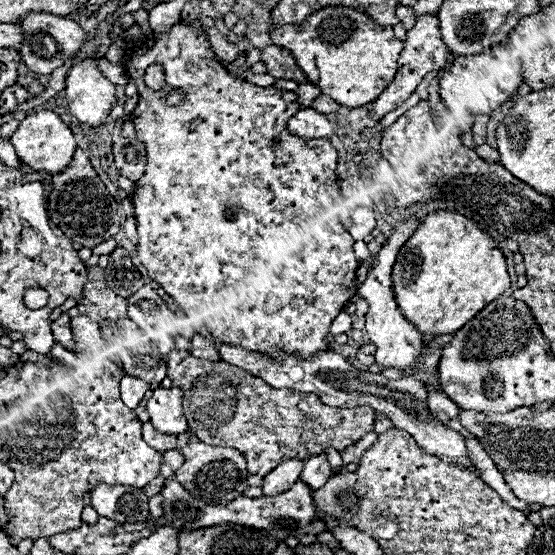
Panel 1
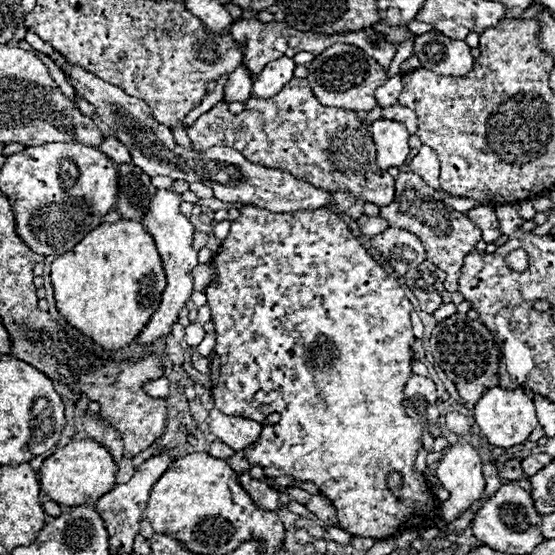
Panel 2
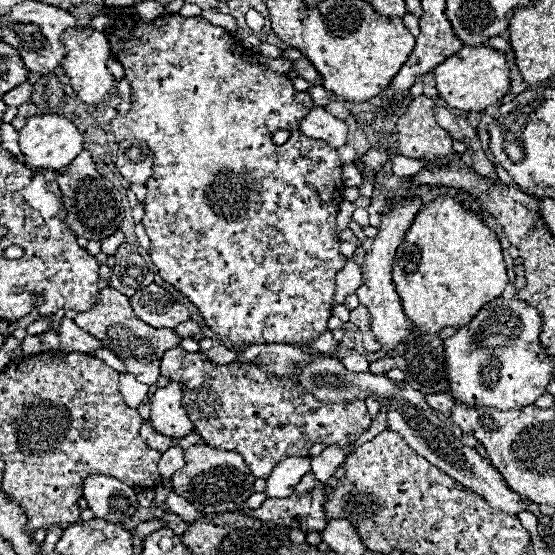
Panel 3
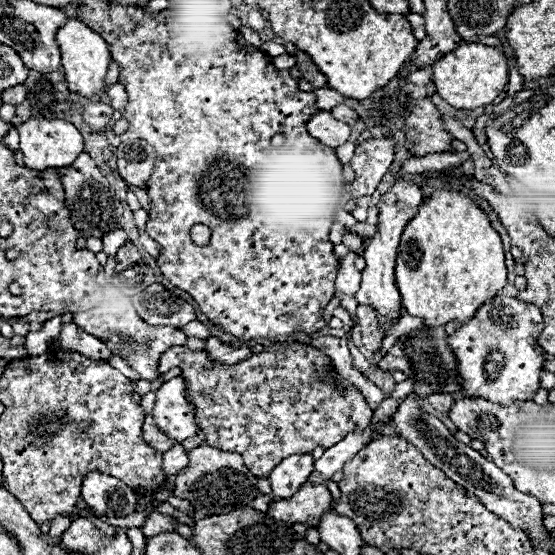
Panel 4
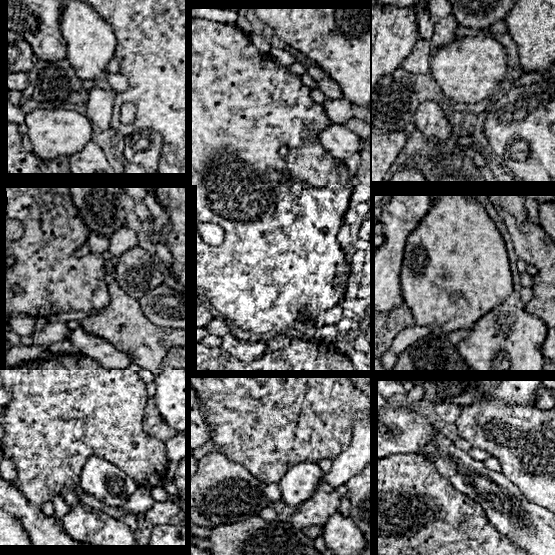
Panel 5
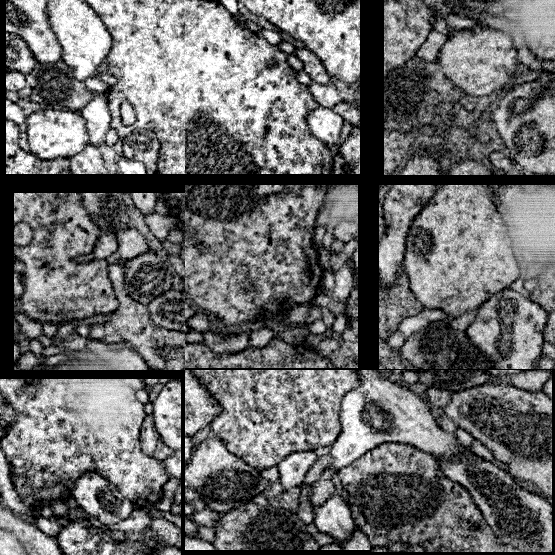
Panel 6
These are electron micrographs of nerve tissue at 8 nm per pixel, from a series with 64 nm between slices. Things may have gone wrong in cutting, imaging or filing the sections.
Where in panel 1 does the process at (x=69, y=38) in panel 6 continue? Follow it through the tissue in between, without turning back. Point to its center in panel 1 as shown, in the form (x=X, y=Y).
(x=91, y=96)

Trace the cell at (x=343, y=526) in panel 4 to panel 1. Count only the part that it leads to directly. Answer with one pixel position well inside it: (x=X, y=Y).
(x=363, y=550)

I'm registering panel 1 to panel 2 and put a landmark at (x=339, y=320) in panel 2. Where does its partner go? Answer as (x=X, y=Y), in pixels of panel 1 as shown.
(x=212, y=238)

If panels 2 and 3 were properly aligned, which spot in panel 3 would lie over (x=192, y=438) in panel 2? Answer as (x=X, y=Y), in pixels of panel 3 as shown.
(x=362, y=116)

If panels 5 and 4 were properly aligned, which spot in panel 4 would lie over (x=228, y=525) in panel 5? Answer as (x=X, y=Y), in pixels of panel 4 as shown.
(x=222, y=517)

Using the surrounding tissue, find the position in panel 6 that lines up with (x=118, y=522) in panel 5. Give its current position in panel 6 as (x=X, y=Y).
(x=113, y=541)

